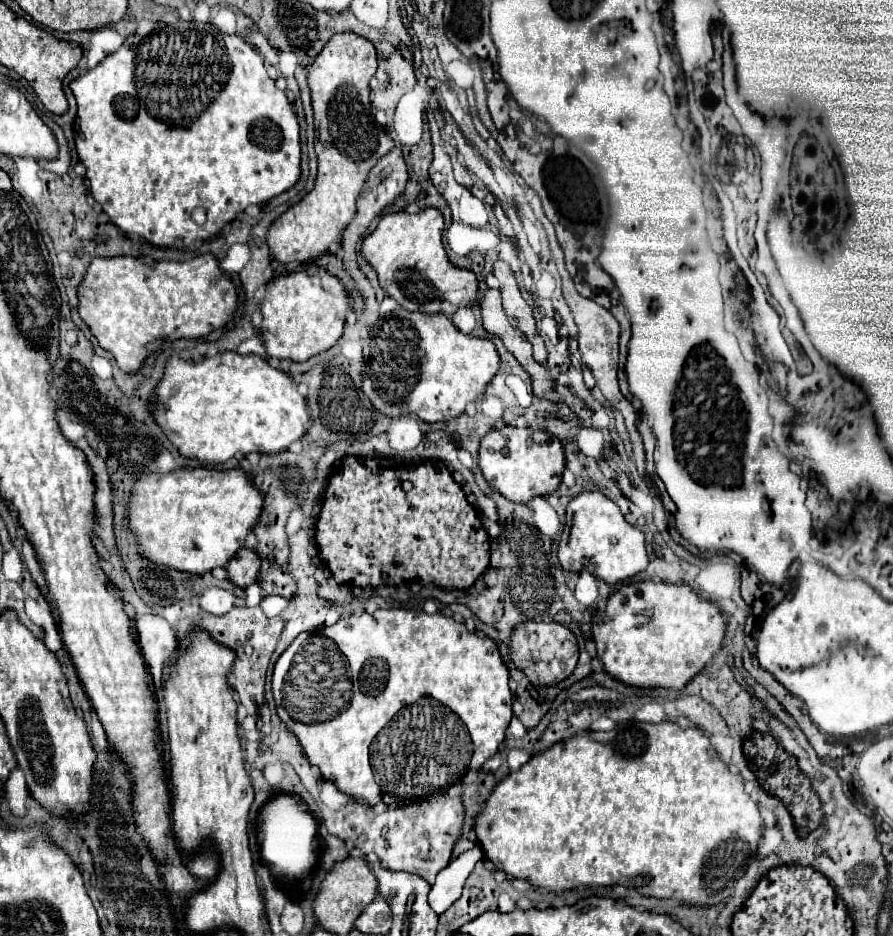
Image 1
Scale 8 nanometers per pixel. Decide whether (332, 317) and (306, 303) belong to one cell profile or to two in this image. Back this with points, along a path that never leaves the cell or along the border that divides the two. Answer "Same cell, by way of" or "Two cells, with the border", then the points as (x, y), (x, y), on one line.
Same cell, by way of (320, 309)

